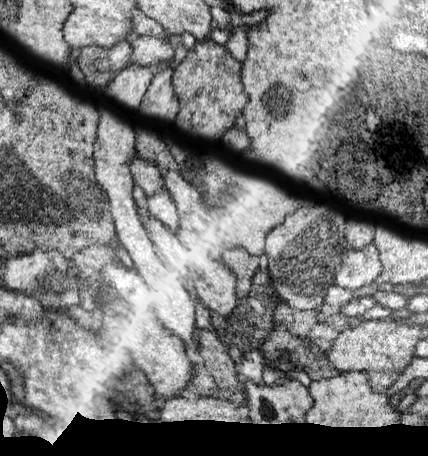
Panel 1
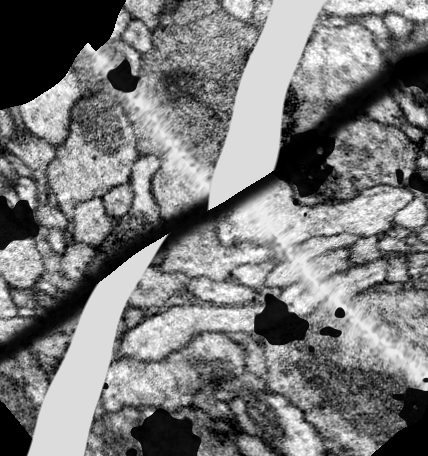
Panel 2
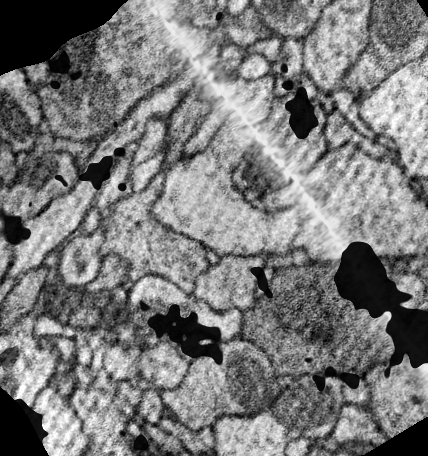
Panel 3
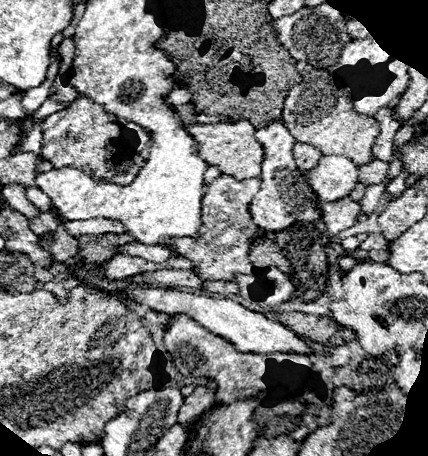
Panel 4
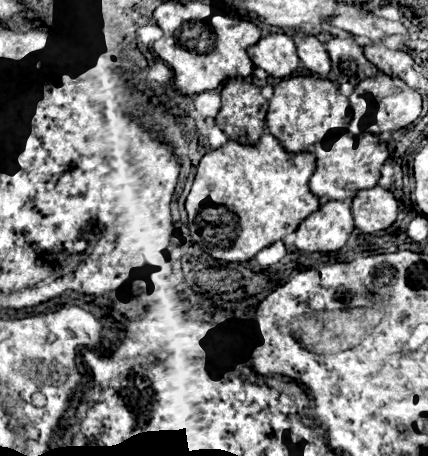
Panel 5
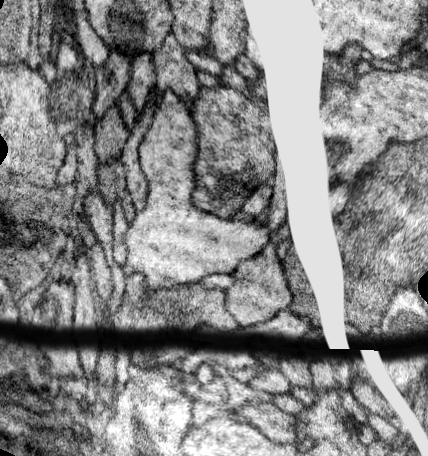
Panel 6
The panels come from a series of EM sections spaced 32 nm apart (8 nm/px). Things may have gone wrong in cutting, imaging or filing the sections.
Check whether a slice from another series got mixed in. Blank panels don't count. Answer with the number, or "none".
5

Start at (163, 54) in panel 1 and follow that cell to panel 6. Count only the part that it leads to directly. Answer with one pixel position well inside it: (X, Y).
(142, 79)

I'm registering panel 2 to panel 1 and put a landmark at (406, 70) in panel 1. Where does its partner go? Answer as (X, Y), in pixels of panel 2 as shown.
(215, 23)

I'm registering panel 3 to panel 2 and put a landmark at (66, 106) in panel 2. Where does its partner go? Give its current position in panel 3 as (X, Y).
(254, 424)

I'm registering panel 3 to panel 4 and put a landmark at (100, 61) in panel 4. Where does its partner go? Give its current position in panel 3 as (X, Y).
(355, 179)

